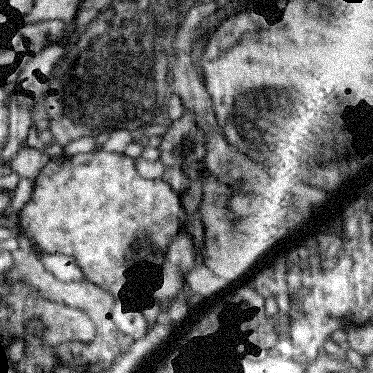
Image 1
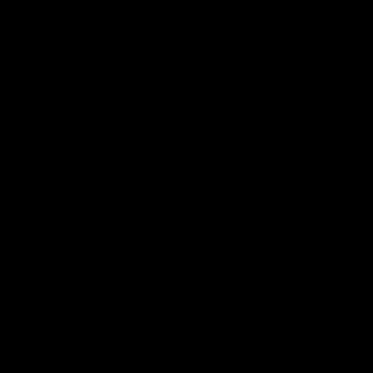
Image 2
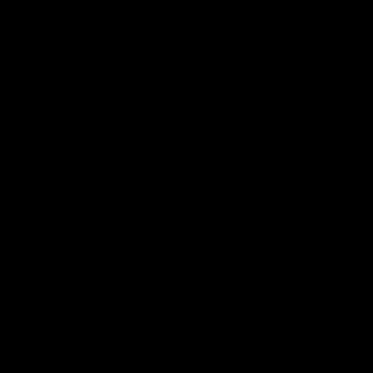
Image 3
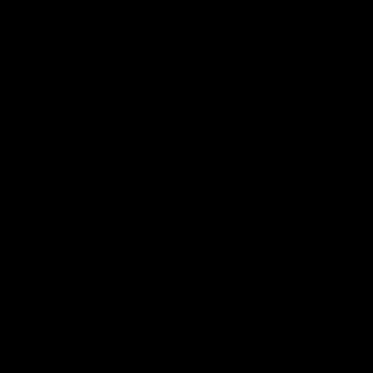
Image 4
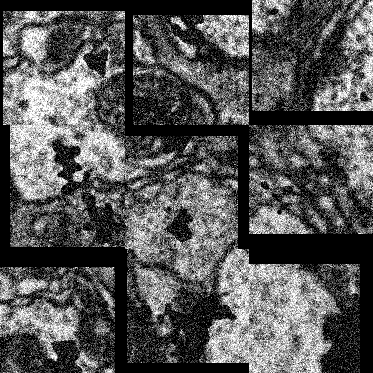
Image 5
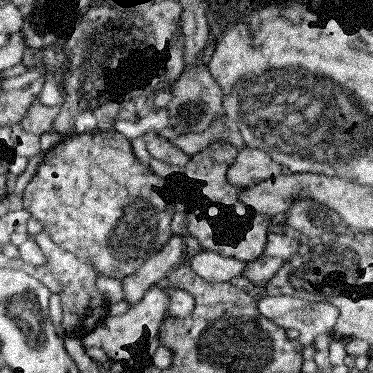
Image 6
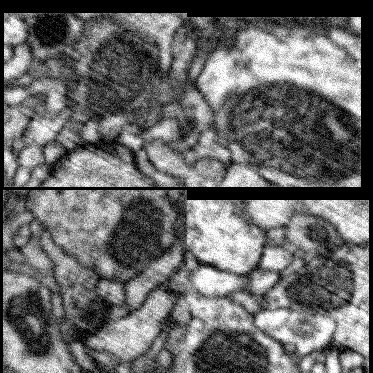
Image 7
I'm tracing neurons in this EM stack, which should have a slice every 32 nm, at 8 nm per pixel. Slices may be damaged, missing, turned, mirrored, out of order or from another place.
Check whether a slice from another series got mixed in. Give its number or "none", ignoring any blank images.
5

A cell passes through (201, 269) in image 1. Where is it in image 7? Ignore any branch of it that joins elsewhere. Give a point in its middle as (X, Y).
(211, 281)

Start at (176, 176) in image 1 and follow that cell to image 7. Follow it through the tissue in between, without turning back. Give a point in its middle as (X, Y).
(169, 161)

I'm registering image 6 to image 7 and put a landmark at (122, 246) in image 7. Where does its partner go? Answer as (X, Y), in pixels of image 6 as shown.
(120, 243)

